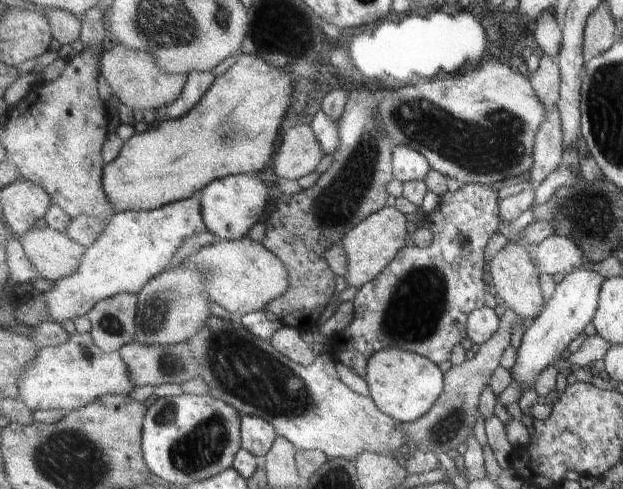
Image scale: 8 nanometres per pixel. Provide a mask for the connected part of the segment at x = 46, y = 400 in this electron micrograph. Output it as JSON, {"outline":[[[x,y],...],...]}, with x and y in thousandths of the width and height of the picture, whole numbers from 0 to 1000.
{"outline":[[[146,679],[116,685],[104,706],[69,712],[59,742],[34,767],[30,787],[32,814],[56,843],[90,836],[127,840],[170,808],[207,808],[218,793],[194,722],[173,724],[152,701]]]}

